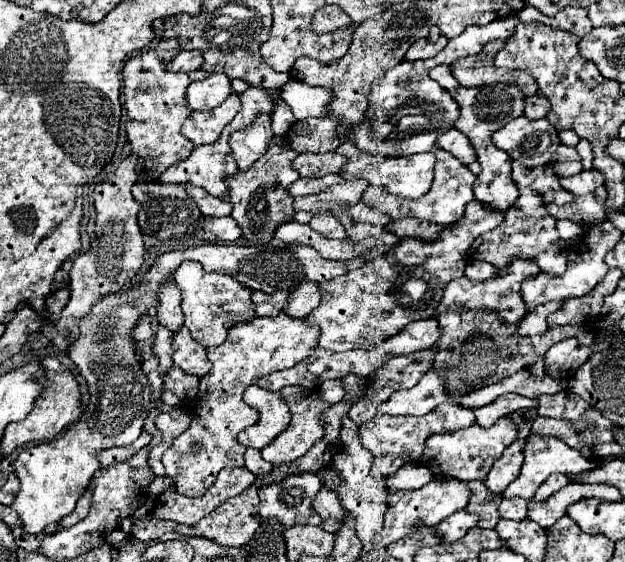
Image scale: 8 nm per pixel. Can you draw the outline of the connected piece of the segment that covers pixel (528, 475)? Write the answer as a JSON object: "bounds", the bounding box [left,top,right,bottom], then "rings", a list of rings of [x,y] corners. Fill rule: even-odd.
{"bounds":[503,434,597,500],"rings":[[[531,434],[531,436],[527,438],[527,444],[525,444],[523,454],[525,454],[525,462],[523,462],[523,466],[521,466],[521,472],[519,472],[517,480],[513,480],[513,482],[505,488],[503,498],[521,496],[521,498],[525,498],[525,500],[533,500],[535,490],[539,488],[539,484],[541,484],[547,476],[551,476],[551,474],[555,474],[555,472],[563,472],[563,474],[567,474],[567,476],[573,476],[573,474],[581,474],[581,472],[587,472],[587,470],[591,470],[591,468],[597,466],[595,462],[583,458],[577,450],[573,450],[571,446],[567,446],[565,442],[561,442],[559,438],[543,438],[543,436],[533,436],[533,434]]]}

